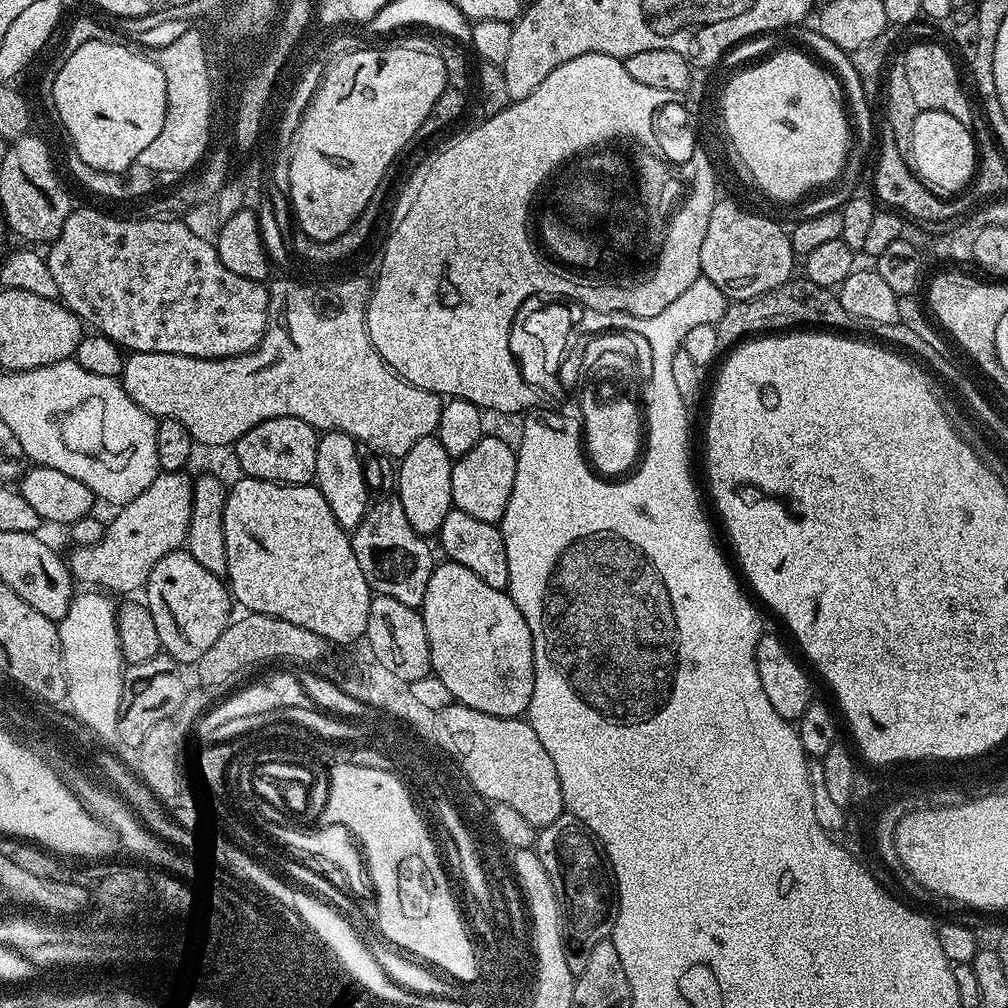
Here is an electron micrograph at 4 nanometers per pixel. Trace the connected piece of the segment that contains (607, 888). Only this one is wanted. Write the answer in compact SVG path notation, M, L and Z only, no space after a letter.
M571 814L559 816L550 822L550 826L539 829L534 851L546 874L550 874L550 886L554 886L554 894L558 898L564 946L568 950L566 966L570 966L573 978L578 977L590 958L590 950L594 950L598 942L611 937L620 909L612 863L600 839Z

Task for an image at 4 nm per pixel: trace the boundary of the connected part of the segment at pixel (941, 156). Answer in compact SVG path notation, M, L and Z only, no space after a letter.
M920 110L914 118L913 144L915 161L912 166L917 176L929 188L940 194L960 192L973 183L978 167L978 143L972 137L973 129L958 122L945 112Z

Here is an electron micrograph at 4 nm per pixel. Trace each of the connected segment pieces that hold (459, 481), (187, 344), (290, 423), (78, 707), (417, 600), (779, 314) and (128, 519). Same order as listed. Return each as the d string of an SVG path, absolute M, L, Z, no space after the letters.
M485 434L478 446L470 450L470 454L459 457L453 463L450 490L454 507L478 518L478 522L499 525L514 490L516 453L517 449L513 445L511 448L506 441L499 440L492 434Z
M73 207L69 216L66 218L65 225L62 226L61 233L58 234L55 240L47 245L46 259L50 266L50 274L54 277L54 286L59 299L65 304L68 309L73 312L79 320L84 321L89 329L95 330L101 336L108 336L114 343L119 344L121 349L127 350L129 353L134 352L180 352L183 356L193 356L194 358L226 358L227 356L241 356L244 352L251 352L260 344L260 340L264 337L265 330L268 329L268 293L269 289L265 287L261 281L251 280L250 278L242 278L242 274L234 274L234 270L226 270L226 266L222 262L222 258L218 254L215 243L211 239L208 240L204 236L199 236L192 228L187 228L183 219L174 222L160 222L156 220L147 220L136 218L136 220L119 220L116 216L107 216L104 212L99 212L96 208L78 208Z
M270 418L247 432L234 445L241 473L275 484L312 484L318 462L318 432L298 418Z
M88 590L85 596L73 595L70 610L58 622L60 637L62 638L62 654L64 655L64 669L68 675L67 703L72 703L70 712L81 721L97 737L112 736L116 731L116 721L120 719L120 709L124 698L124 669L126 661L120 643L116 618L117 605L112 605L113 597L101 594L96 590Z
M399 498L380 500L371 505L358 527L351 529L350 539L354 558L366 574L366 582L378 596L398 598L405 606L419 609L424 603L426 582L434 567L429 541L410 526L406 510Z
M793 278L787 280L782 286L774 290L766 290L766 294L758 294L754 298L733 300L721 311L715 321L718 334L718 346L722 350L731 350L741 342L759 337L761 334L780 334L785 330L796 330L801 326L815 326L820 330L848 330L853 328L853 333L860 334L867 329L884 342L893 345L904 344L910 340L907 326L899 322L895 324L879 324L866 322L866 318L857 318L842 307L839 295L831 288L823 288L806 278Z
M187 471L157 472L154 482L146 486L138 498L123 505L111 521L107 521L104 536L95 546L73 547L66 563L77 581L109 593L136 592L147 585L150 570L166 558L166 554L181 551L188 539L188 523L192 509L193 477Z

